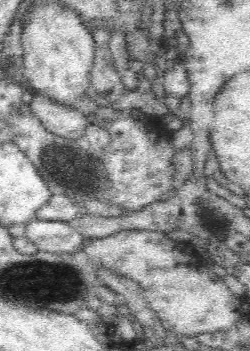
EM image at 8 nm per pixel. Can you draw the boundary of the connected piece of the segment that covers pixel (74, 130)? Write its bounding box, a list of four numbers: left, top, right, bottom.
[29,92,89,143]

